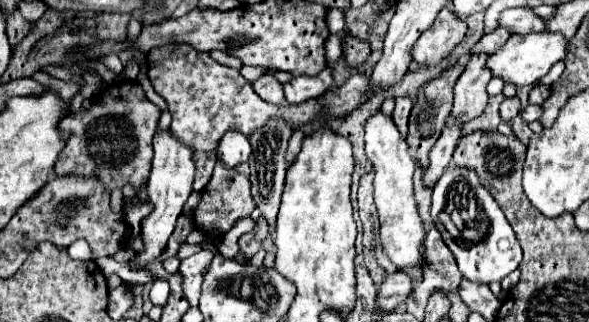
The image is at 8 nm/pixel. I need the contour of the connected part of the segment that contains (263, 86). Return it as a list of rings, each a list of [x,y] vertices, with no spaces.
[[[264,73],[260,79],[256,79],[252,83],[252,89],[258,93],[260,99],[264,99],[266,103],[274,103],[274,105],[280,105],[284,101],[284,93],[282,93],[282,83],[270,75],[270,73]]]

